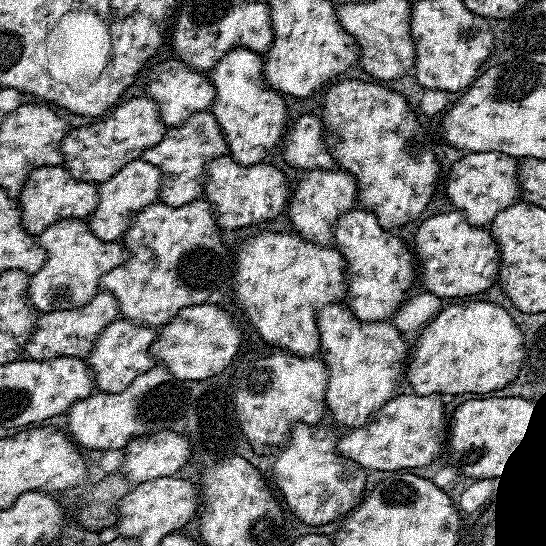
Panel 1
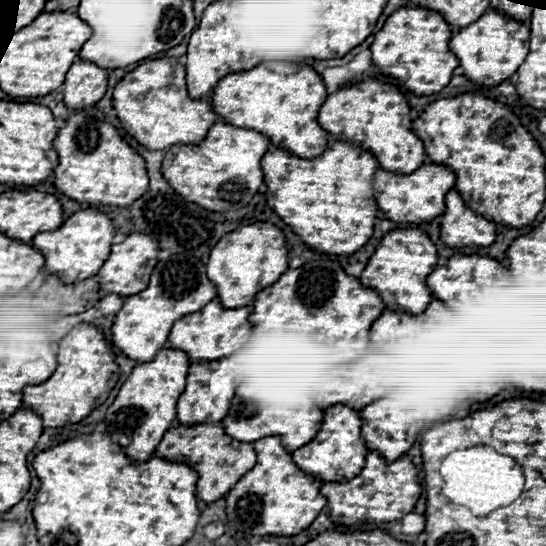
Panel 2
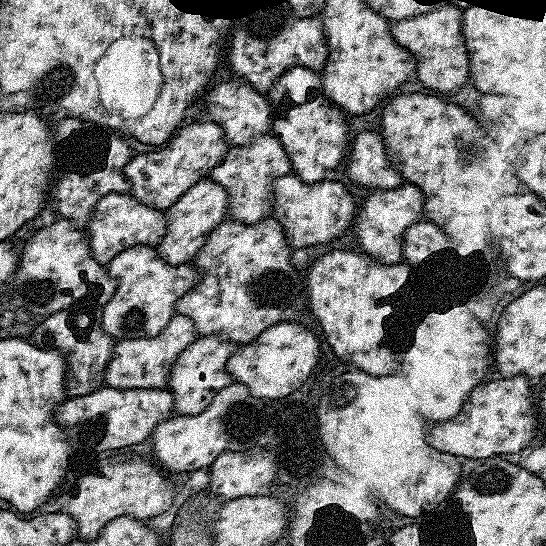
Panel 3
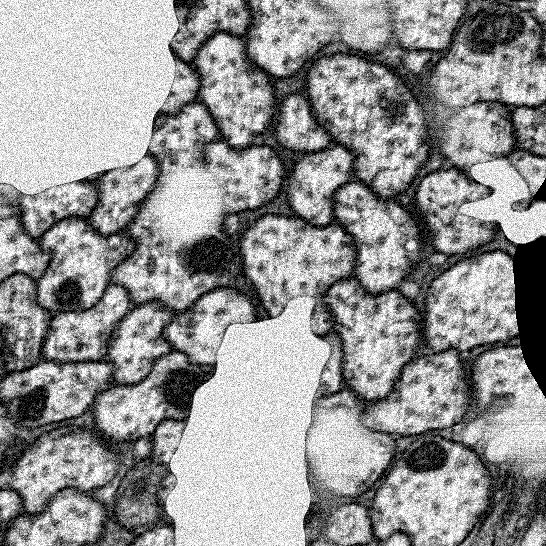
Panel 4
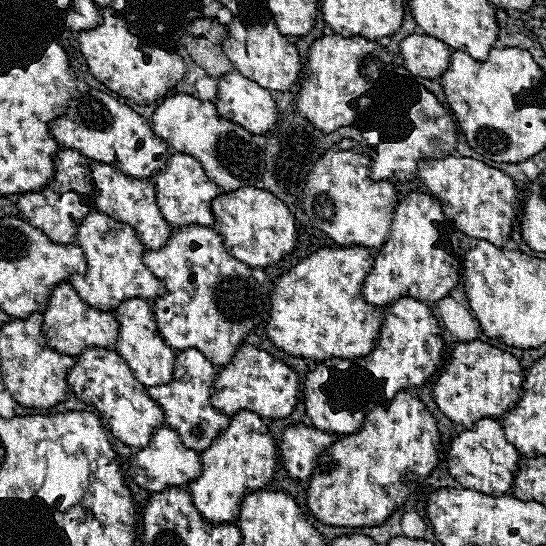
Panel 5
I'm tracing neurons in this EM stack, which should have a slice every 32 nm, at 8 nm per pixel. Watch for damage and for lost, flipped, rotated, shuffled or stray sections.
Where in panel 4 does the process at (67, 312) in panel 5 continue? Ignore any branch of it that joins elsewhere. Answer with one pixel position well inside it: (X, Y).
(51, 194)

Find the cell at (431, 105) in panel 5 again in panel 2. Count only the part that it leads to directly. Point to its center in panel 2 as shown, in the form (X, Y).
(151, 100)

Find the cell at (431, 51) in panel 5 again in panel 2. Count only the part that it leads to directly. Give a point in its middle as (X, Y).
(85, 82)

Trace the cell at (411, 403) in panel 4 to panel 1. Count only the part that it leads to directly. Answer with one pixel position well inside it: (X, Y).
(409, 432)

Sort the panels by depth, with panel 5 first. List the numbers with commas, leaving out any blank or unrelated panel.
5, 1, 2, 3, 4

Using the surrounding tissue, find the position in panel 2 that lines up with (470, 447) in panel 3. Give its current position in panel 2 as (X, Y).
(197, 52)

